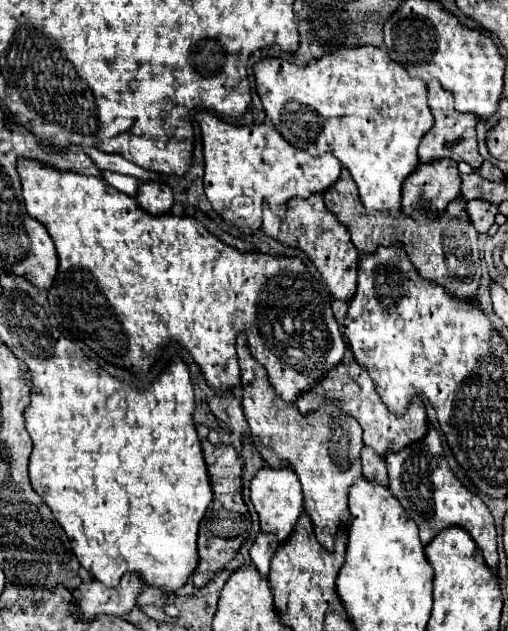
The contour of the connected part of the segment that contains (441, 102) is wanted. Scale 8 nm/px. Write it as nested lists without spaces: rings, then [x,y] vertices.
[[[436,80],[428,82],[428,106],[432,110],[434,116],[434,126],[424,134],[424,138],[420,140],[418,146],[418,156],[422,162],[430,162],[434,158],[452,158],[456,162],[468,162],[474,170],[480,170],[484,158],[478,152],[478,144],[476,144],[476,122],[478,118],[472,114],[462,114],[456,112],[454,108],[454,100],[452,94],[448,90],[444,90]]]

